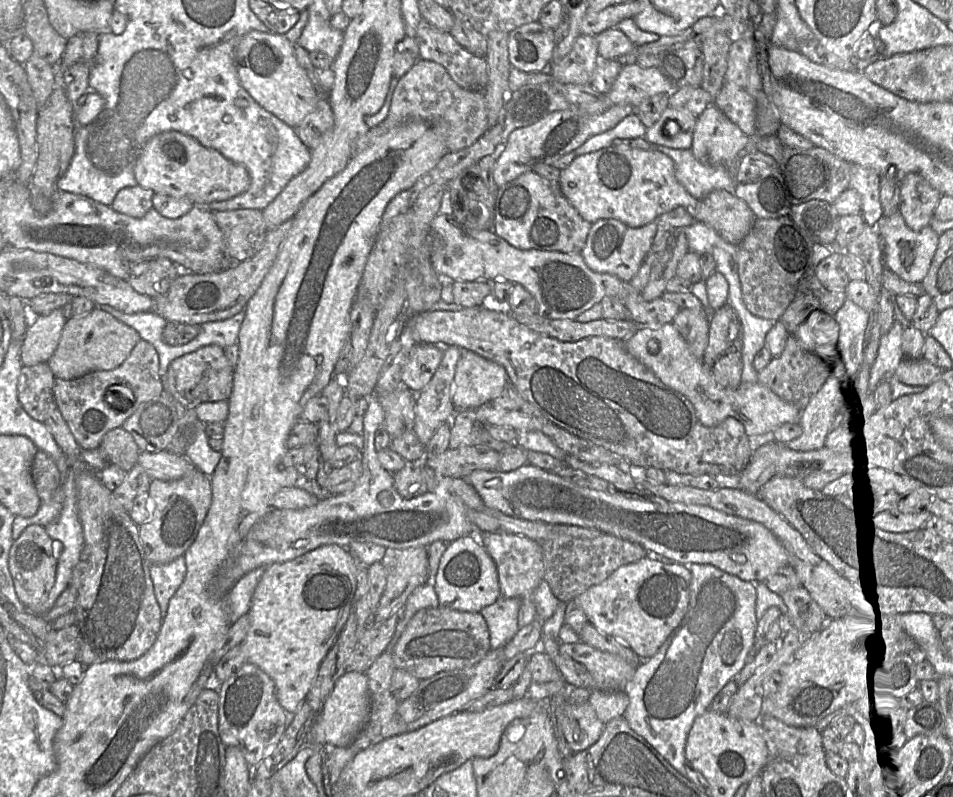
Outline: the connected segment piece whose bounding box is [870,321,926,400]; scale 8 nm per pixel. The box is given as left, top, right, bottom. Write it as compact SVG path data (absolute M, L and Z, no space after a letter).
M895 321L891 329L880 338L877 357L870 367L870 393L882 381L888 381L892 390L892 400L907 394L922 392L925 386L912 386L900 382L895 370L903 361L901 348L904 324Z

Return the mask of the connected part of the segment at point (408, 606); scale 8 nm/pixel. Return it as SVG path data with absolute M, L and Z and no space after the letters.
M426 582L415 589L399 610L399 620L397 622L393 638L385 651L390 651L393 653L393 649L402 635L402 632L412 617L419 610L425 608L435 608L438 606L438 597L431 582Z

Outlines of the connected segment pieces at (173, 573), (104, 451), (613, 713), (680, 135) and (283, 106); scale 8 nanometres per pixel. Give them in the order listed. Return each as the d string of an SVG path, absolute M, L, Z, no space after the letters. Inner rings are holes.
M183 555L166 564L150 564L150 576L160 607L161 620L165 617L170 598L182 583L186 573Z
M122 427L106 433L98 446L100 454L108 463L129 470L137 463L140 449L133 436Z
M590 689L587 702L593 707L597 717L607 724L612 719L621 717L630 701L624 691Z
M668 108L659 120L649 127L644 138L653 145L672 149L690 149L697 116L687 110Z
M251 31L239 41L234 54L242 87L265 110L295 128L311 113L320 97L294 53L294 43L284 34Z

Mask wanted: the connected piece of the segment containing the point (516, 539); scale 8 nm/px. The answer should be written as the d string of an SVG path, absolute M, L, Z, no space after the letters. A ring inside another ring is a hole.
M504 532L480 534L479 542L496 565L500 596L521 600L521 607L518 614L519 627L522 628L530 624L537 617L532 596L535 589L544 580L545 575L544 554L541 544L525 536Z

